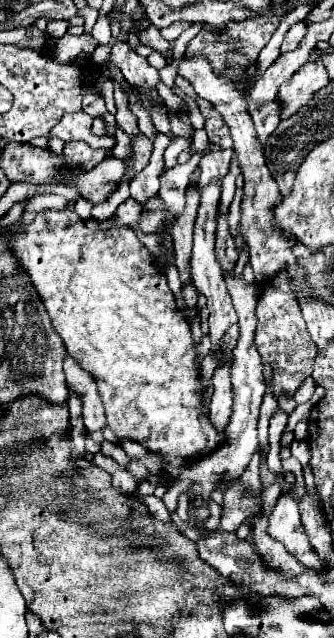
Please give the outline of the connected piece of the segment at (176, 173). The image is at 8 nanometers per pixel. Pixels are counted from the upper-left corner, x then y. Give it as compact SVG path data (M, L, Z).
M194 154L186 164L178 164L178 168L166 168L162 172L162 184L158 194L162 196L164 204L176 214L184 210L184 190L188 186L190 174L196 170L200 154Z

